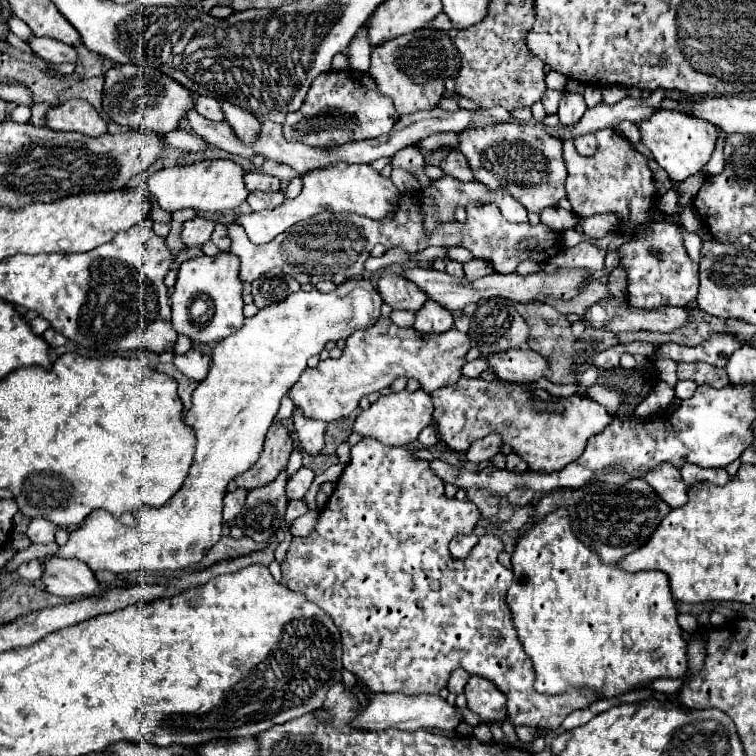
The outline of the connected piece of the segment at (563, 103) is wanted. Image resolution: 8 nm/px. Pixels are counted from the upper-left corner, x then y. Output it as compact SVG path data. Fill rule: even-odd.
M564 93L560 99L560 109L558 109L558 117L562 125L574 125L578 123L578 119L582 119L584 111L586 111L586 101L580 93Z

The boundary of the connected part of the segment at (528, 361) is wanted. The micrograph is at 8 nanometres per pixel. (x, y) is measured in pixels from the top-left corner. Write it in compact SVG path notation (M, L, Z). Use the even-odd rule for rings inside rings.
M508 349L488 355L488 365L498 375L500 381L508 383L532 383L546 375L548 363L536 351Z

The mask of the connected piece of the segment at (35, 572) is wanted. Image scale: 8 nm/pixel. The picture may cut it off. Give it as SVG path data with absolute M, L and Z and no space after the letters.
M34 559L34 561L28 561L28 563L22 563L18 565L16 573L28 581L40 581L42 579L42 563L40 559Z

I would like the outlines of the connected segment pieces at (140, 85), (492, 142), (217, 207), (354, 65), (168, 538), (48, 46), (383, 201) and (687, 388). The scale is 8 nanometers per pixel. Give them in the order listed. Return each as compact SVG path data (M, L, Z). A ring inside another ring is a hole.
M114 65L106 73L104 81L104 111L110 115L112 121L124 125L128 129L146 129L156 133L166 133L178 127L178 123L186 117L188 111L194 109L192 93L176 83L172 77L154 71L154 69L140 69L136 65Z
M498 123L470 127L462 131L460 141L452 147L468 159L474 177L486 187L506 187L510 195L530 213L542 213L544 207L556 205L566 197L566 165L562 163L562 143L536 125Z
M206 159L192 165L160 169L148 179L148 185L156 203L168 213L184 207L192 207L196 211L224 211L234 209L246 201L248 189L244 183L244 173L246 171L230 159Z
M366 21L362 25L362 29L354 35L354 39L350 41L350 45L346 49L346 57L348 57L350 69L364 71L364 73L370 69L370 53L372 53L372 45L368 41L368 29L366 29L368 23L370 21Z
M350 279L330 293L320 293L318 289L312 289L308 293L298 291L288 299L264 307L254 317L246 319L242 329L216 343L212 367L206 379L200 381L200 385L192 393L192 409L186 413L184 421L194 429L196 451L192 467L180 491L162 507L149 509L149 506L143 506L138 509L136 525L132 527L122 525L108 511L94 511L94 515L90 515L90 519L86 519L86 523L82 523L78 531L70 533L68 543L60 547L56 555L80 559L92 571L106 569L110 573L134 573L140 569L184 569L190 563L198 563L206 555L206 551L222 537L222 497L226 493L226 485L258 461L266 431L278 413L280 397L298 381L300 373L306 369L306 361L312 355L318 355L328 341L346 339L358 329L372 327L380 319L380 305L382 297L368 279Z
M32 35L26 43L38 57L42 57L44 61L50 61L54 65L78 63L78 53L72 45L64 45L60 41L50 39L50 37L36 37L36 35Z
M334 163L328 167L312 169L306 175L302 175L302 193L290 201L284 201L284 205L272 209L272 211L262 211L262 213L248 213L248 215L238 215L234 223L242 225L244 231L248 233L252 243L268 243L276 235L284 233L288 227L292 227L298 221L304 221L308 217L314 217L322 211L348 211L348 213L360 213L370 219L382 219L390 211L398 207L398 189L394 183L386 177L382 177L376 169L370 165L348 165L348 163Z
M678 381L678 385L676 385L676 395L678 395L680 399L688 399L688 397L694 395L696 387L698 387L698 385L696 385L694 381Z

